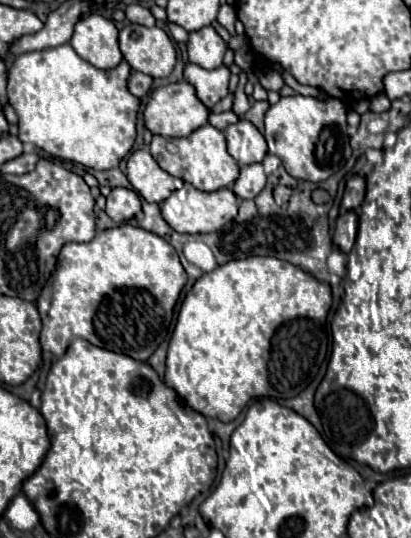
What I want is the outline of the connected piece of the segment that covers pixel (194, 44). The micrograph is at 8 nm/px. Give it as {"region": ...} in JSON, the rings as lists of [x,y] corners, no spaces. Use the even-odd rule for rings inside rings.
{"region":[[[203,27],[201,31],[189,33],[187,49],[189,49],[189,63],[197,63],[203,69],[217,69],[223,63],[227,45],[213,27]]]}

